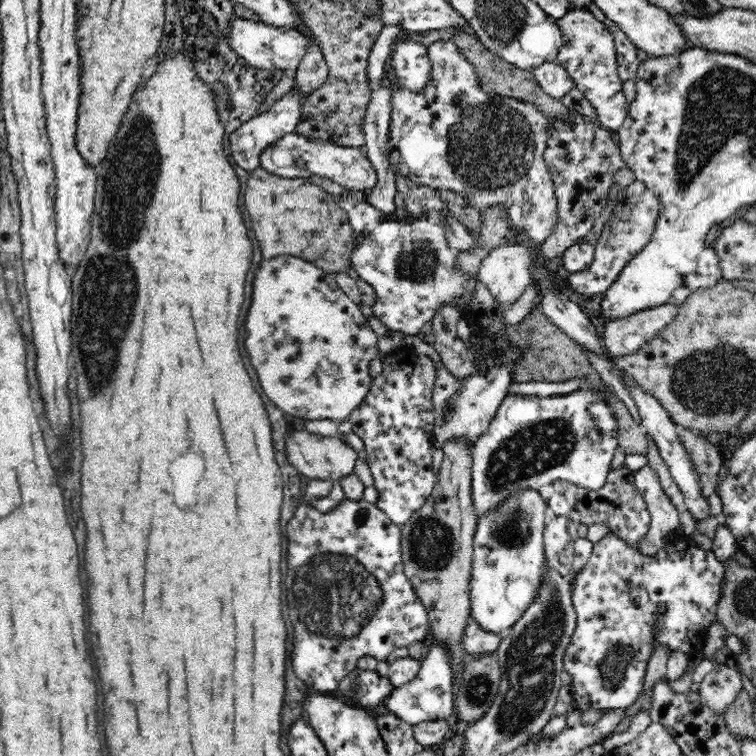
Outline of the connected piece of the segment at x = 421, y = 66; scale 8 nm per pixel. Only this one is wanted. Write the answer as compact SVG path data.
M413 40L397 42L390 50L387 65L397 86L412 91L421 90L432 71L427 47Z

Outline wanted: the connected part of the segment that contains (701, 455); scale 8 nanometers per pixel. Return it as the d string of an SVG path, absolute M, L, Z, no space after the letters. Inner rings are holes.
M678 426L677 432L684 449L688 451L688 456L692 459L696 471L698 471L698 481L702 487L702 495L708 498L719 484L719 470L723 462L723 456L720 455L718 447L699 432Z

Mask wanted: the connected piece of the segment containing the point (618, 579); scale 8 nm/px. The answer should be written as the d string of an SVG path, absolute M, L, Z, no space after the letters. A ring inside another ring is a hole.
M612 532L593 545L591 557L575 576L573 584L571 599L577 621L575 633L565 650L563 667L572 677L573 700L581 712L592 708L627 709L642 690L647 662L656 644L666 645L670 652L688 652L690 656L700 650L700 632L716 622L720 585L727 563L716 560L714 552L700 552L700 548L676 550L671 544L666 544L666 548L654 555L645 555Z

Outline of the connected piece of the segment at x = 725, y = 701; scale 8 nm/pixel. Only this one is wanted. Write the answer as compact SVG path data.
M714 664L713 669L698 685L698 693L700 693L702 702L706 703L714 713L720 714L724 714L726 707L736 700L738 693L743 689L740 673L736 669L728 667L728 665Z

